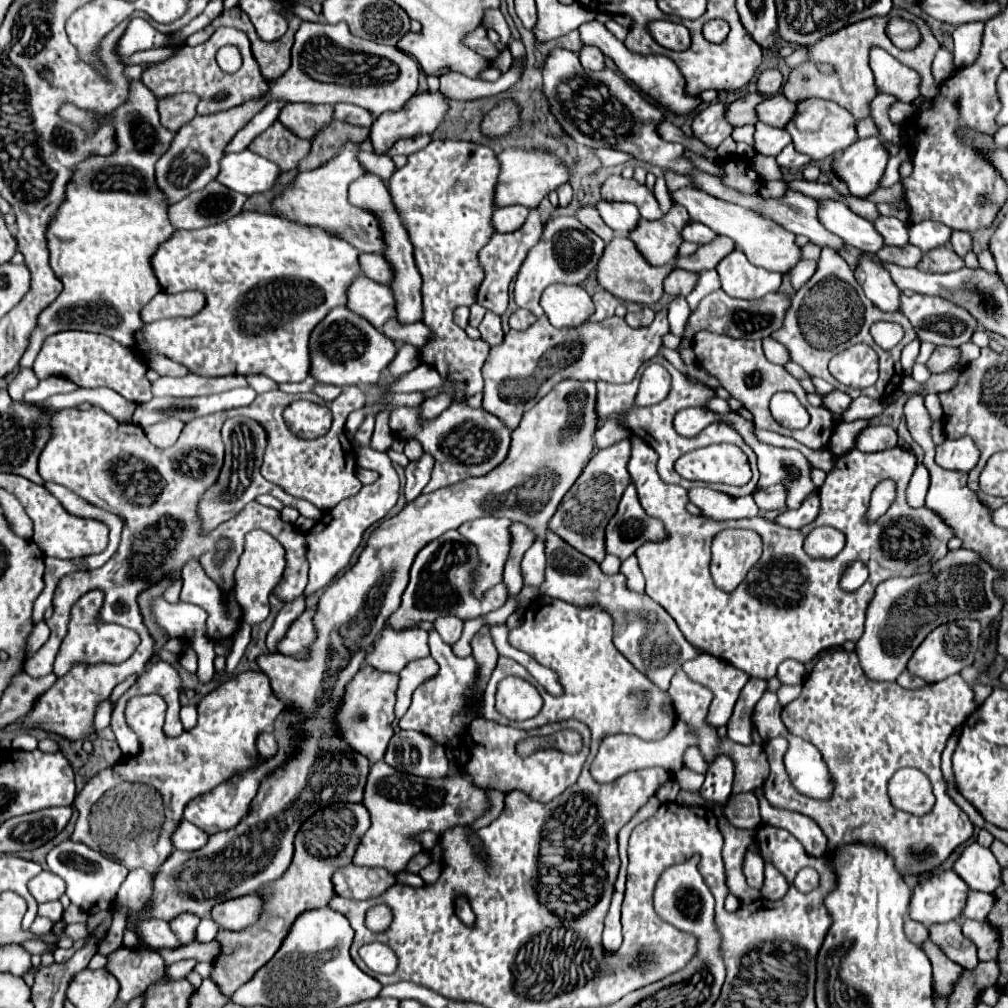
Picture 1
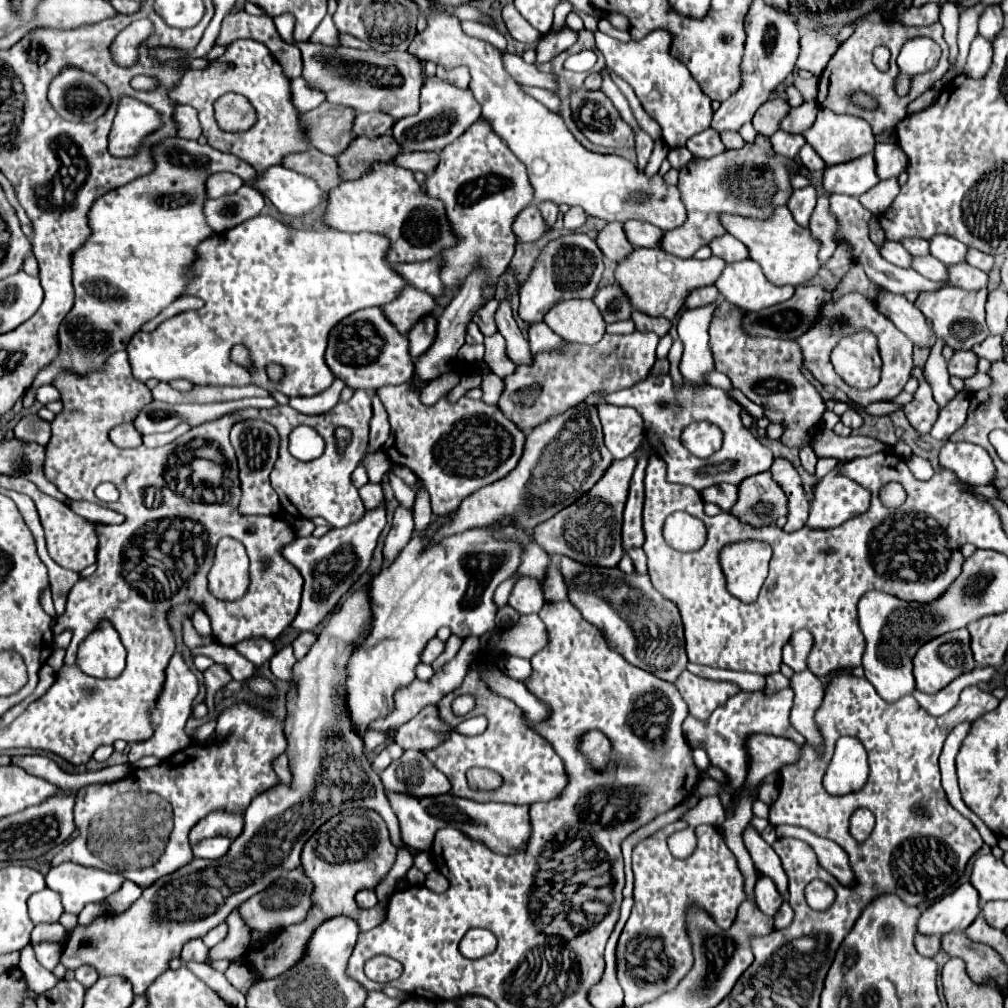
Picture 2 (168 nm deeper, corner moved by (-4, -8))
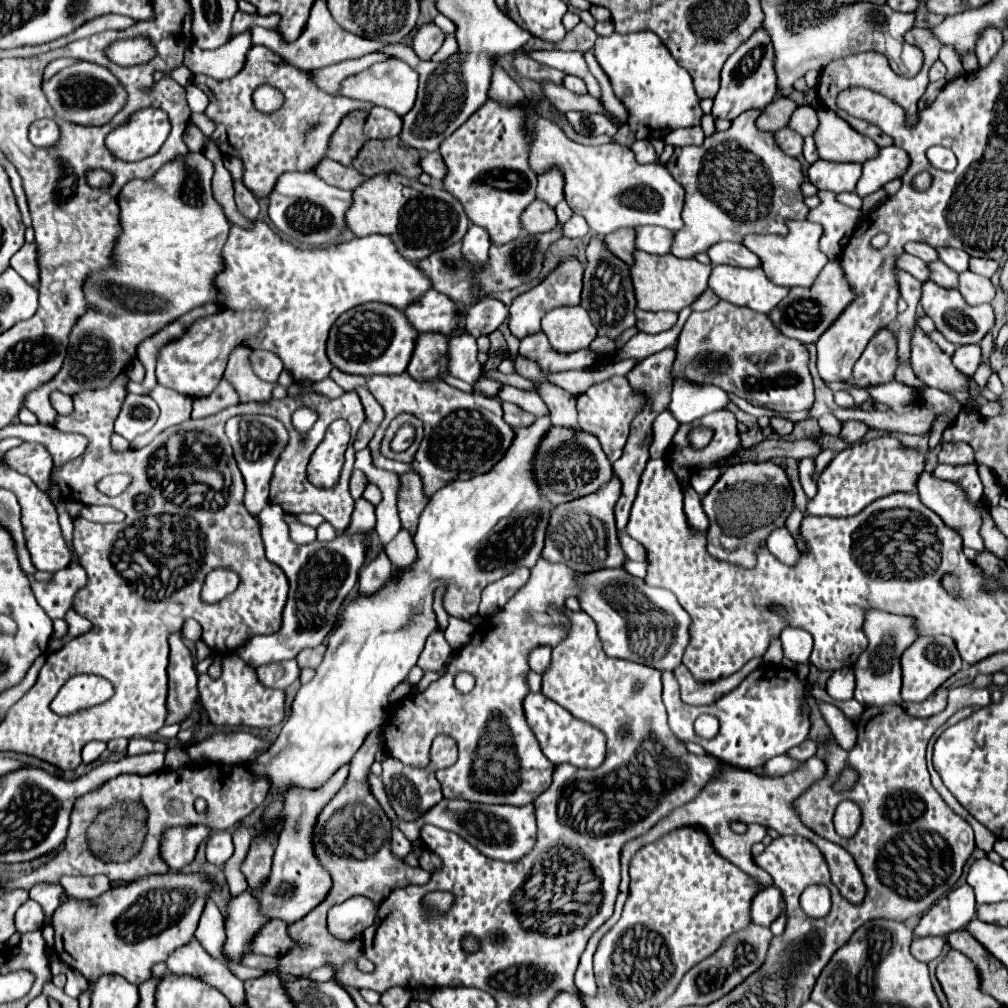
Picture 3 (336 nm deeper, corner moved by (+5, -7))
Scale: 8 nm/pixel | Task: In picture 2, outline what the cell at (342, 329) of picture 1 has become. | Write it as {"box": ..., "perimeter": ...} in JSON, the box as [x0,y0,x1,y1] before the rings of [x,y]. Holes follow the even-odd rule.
{"box":[326,307,414,389],"perimeter":[[[382,307],[360,309],[340,321],[330,331],[330,345],[326,349],[326,363],[334,375],[352,389],[380,389],[384,385],[400,385],[412,379],[414,361],[408,351],[408,337],[386,319]]]}

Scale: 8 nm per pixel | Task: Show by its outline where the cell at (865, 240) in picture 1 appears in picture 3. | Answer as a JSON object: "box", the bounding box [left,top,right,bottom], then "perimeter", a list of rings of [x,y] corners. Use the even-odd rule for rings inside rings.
{"box":[897,252,929,282],"perimeter":[[[903,252],[903,256],[897,256],[897,268],[913,274],[921,282],[927,282],[927,278],[929,278],[929,270],[927,270],[925,262],[917,260],[917,256],[909,256],[905,252]]]}

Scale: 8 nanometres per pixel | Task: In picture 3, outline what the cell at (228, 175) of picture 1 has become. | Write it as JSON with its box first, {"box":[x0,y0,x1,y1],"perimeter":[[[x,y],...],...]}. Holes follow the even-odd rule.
{"box":[269,172,351,246],"perimeter":[[[285,172],[277,178],[273,192],[269,194],[269,218],[271,222],[287,234],[291,240],[307,246],[329,246],[337,242],[341,230],[345,230],[343,214],[351,206],[351,192],[339,190],[325,184],[315,174],[305,172]]]}

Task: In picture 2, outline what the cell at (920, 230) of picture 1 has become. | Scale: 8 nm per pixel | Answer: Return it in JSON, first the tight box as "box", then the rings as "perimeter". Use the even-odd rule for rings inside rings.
{"box":[930,235,968,265],"perimeter":[[[936,235],[930,239],[930,253],[944,261],[944,265],[956,265],[956,263],[964,263],[966,261],[966,253],[968,247],[948,235]]]}

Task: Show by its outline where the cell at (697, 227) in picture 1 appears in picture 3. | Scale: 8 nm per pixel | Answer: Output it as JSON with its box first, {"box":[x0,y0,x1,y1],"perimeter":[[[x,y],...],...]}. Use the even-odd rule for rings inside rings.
{"box":[707,242,759,268],"perimeter":[[[721,242],[713,244],[713,248],[707,250],[711,264],[729,264],[729,266],[741,266],[741,268],[757,268],[759,258],[749,252],[743,244],[739,242]]]}

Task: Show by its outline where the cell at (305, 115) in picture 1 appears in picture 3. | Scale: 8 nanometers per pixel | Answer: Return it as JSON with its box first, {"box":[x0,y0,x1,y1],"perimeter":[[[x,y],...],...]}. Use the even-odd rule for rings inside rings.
{"box":[327,110,367,166],"perimeter":[[[353,110],[341,124],[337,126],[337,132],[333,132],[333,140],[329,140],[329,152],[327,158],[341,162],[343,166],[349,166],[351,160],[357,156],[359,148],[365,142],[363,136],[363,122],[365,122],[367,110]]]}

